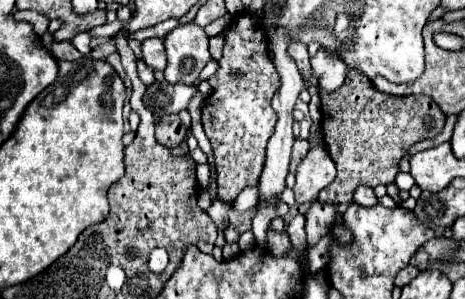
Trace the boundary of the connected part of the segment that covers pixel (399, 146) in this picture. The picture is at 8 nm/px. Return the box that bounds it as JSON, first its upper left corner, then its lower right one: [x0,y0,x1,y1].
[319,70,445,208]

